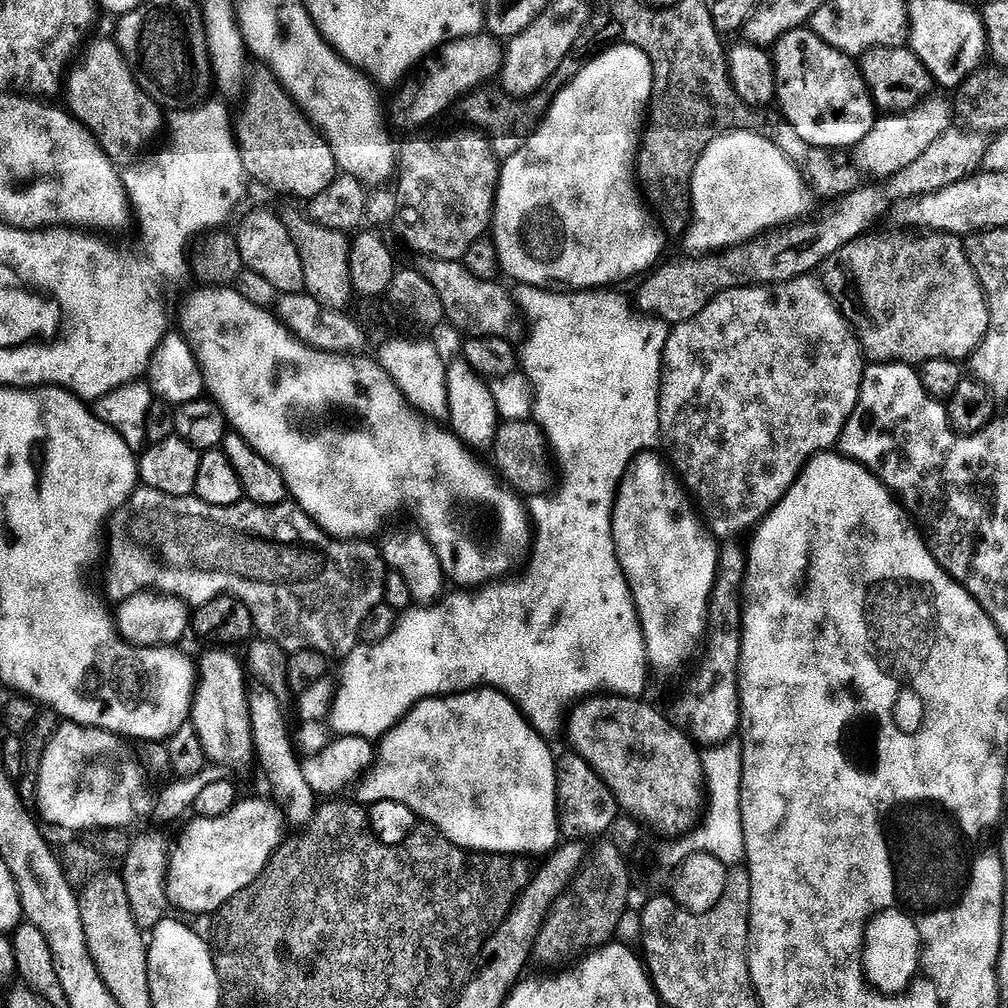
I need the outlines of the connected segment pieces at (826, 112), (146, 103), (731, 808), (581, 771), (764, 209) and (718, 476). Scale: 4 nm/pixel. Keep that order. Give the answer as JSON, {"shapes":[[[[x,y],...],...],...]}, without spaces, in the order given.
{"shapes":[[[[811,27],[795,28],[790,34],[783,36],[774,46],[774,63],[776,72],[776,97],[778,105],[787,120],[871,120],[876,123],[878,109],[868,93],[868,87],[861,74],[857,61],[831,48],[818,34],[814,34]]],[[[115,39],[98,41],[85,54],[84,61],[74,68],[66,76],[67,111],[95,136],[107,156],[128,156],[138,151],[159,130],[161,105],[155,104],[136,85],[132,69],[120,53]]],[[[729,742],[709,747],[707,751],[702,756],[706,781],[706,811],[703,813],[702,823],[691,833],[690,839],[696,843],[694,848],[697,853],[708,853],[727,866],[736,866],[745,859],[744,827],[740,809],[744,750],[739,743]]],[[[569,754],[560,756],[556,765],[556,799],[560,813],[560,827],[563,835],[572,842],[588,842],[591,836],[600,836],[610,833],[612,823],[622,812],[617,804],[614,794],[604,785],[604,780],[581,756]]],[[[742,131],[724,132],[714,138],[698,160],[690,195],[692,225],[684,236],[689,257],[707,257],[749,244],[773,230],[803,221],[812,208],[814,196],[801,169],[788,161],[774,141]]],[[[809,274],[798,276],[790,281],[784,281],[781,284],[767,284],[764,287],[726,290],[724,293],[720,293],[713,297],[712,301],[708,305],[701,307],[696,317],[690,318],[690,320],[686,321],[684,324],[675,325],[675,327],[669,331],[668,341],[664,347],[664,362],[662,365],[662,387],[660,389],[660,434],[663,443],[668,443],[668,452],[672,455],[672,458],[670,457],[671,467],[678,473],[684,488],[686,488],[687,491],[694,497],[695,503],[698,505],[699,511],[702,513],[707,527],[710,529],[712,536],[714,536],[717,541],[728,542],[724,540],[730,539],[731,536],[740,536],[743,532],[748,531],[748,533],[751,533],[753,529],[759,525],[760,521],[763,520],[764,517],[776,507],[776,503],[790,490],[790,486],[793,482],[795,482],[801,470],[805,468],[815,456],[819,456],[822,452],[835,449],[837,445],[839,445],[840,435],[844,433],[844,428],[848,424],[848,420],[854,414],[854,410],[860,401],[860,387],[862,386],[862,382],[864,380],[854,380],[854,378],[802,378],[802,376],[806,376],[806,372],[808,372],[808,370],[806,370],[806,368],[802,368],[802,366],[800,366],[800,362],[798,362],[798,366],[790,366],[790,362],[786,360],[786,356],[790,356],[790,350],[788,350],[788,342],[784,342],[784,340],[790,340],[790,338],[794,338],[794,336],[802,336],[802,332],[806,332],[806,330],[808,330],[808,296],[814,296],[816,286],[818,286],[818,278],[815,275]]]]}

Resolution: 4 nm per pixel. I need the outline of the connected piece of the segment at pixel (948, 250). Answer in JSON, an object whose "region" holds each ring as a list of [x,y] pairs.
{"region":[[[942,232],[913,236],[913,240],[903,240],[900,236],[868,238],[864,234],[844,244],[822,265],[824,288],[858,333],[865,353],[873,361],[913,366],[932,359],[967,361],[988,335],[991,316],[985,288],[968,257],[965,241]]]}

